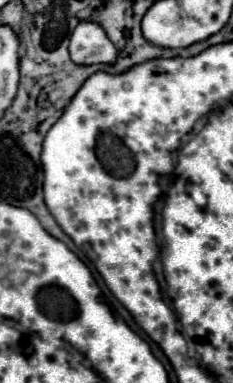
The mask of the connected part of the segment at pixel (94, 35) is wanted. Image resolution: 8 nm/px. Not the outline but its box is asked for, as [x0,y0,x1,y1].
[70,22,116,66]

